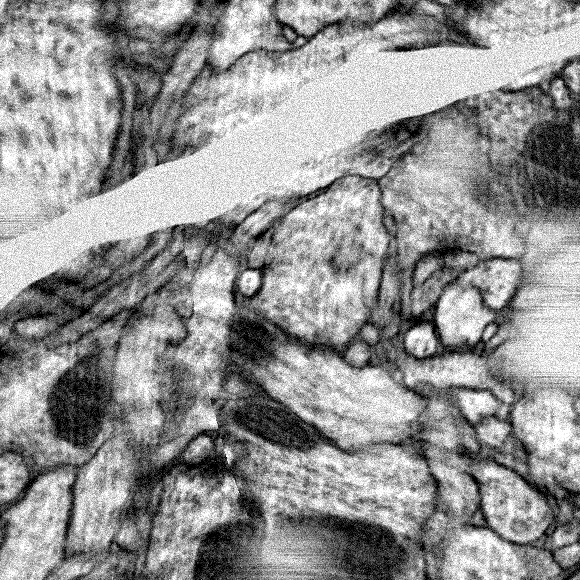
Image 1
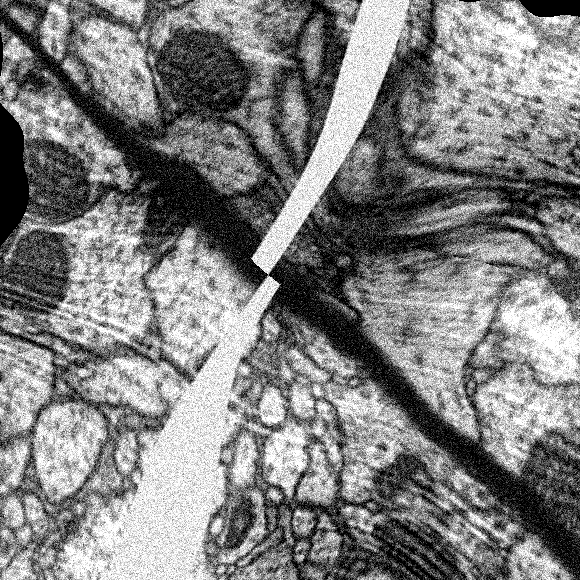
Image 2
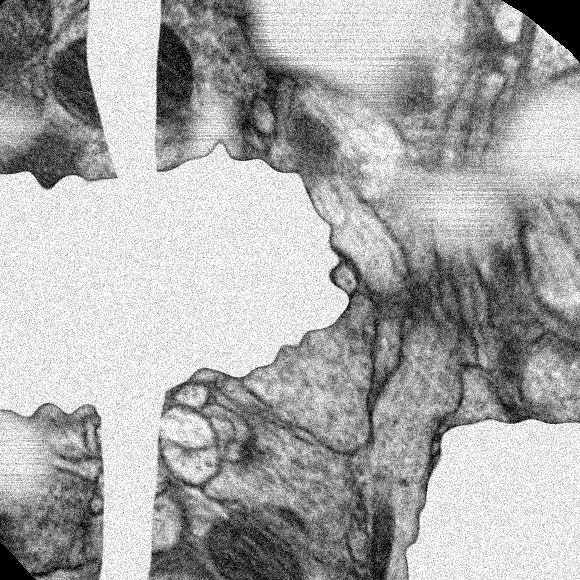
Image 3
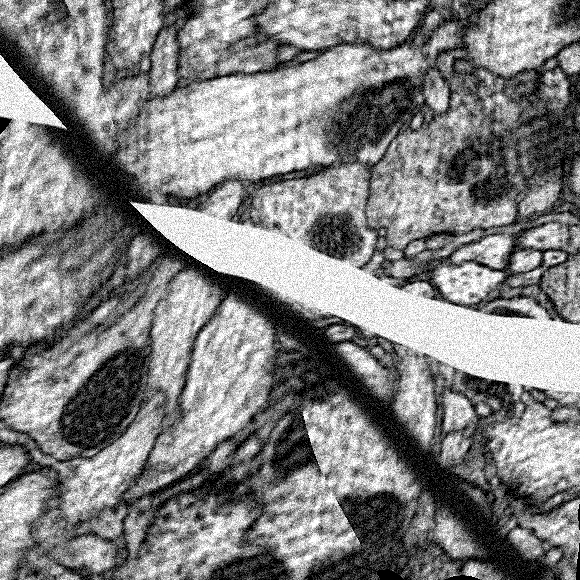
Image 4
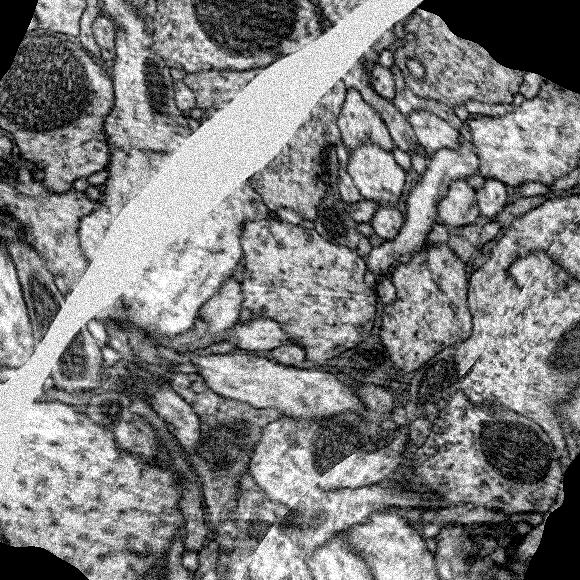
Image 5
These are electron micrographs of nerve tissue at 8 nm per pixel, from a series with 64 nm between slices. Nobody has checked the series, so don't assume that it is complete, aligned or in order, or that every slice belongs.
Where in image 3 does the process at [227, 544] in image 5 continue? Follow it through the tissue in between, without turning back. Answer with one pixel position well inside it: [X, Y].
[406, 213]

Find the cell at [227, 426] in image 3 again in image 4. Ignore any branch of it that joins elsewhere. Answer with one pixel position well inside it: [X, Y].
[401, 269]

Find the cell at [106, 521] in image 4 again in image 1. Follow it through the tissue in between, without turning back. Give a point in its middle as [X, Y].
[129, 535]

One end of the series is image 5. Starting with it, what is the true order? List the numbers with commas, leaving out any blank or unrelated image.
5, 3, 1, 2, 4

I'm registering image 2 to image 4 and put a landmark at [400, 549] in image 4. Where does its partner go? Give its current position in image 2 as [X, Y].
[6, 304]

